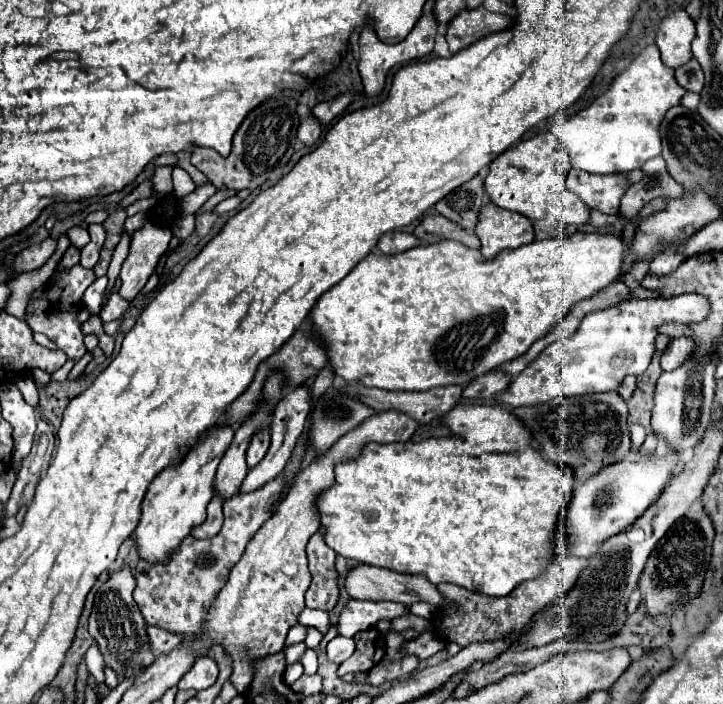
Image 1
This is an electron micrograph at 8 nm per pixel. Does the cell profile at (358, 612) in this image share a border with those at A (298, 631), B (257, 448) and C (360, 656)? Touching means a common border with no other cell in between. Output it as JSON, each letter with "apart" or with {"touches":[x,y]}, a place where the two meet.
{"A":"apart","B":"apart","C":{"touches":[363,630]}}

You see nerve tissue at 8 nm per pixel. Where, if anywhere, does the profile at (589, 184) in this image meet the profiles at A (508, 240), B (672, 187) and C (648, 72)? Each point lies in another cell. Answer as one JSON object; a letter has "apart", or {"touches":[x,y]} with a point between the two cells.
{"A":"apart","B":{"touches":[621,198]},"C":{"touches":[598,173]}}

